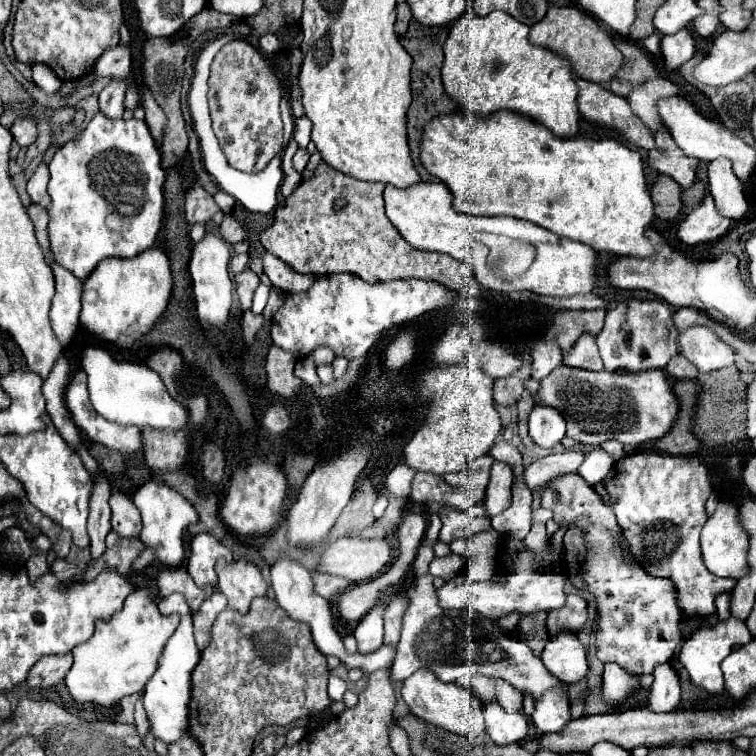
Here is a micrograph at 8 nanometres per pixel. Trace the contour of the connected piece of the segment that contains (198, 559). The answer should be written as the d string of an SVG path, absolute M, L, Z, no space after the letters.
M200 532L190 540L190 556L188 556L188 574L194 578L196 584L216 586L216 572L214 564L218 558L230 558L232 552L216 540L208 532Z

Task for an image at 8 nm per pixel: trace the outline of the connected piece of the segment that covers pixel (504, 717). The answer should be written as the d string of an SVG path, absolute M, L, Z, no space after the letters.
M490 702L484 706L486 718L486 734L492 736L496 744L514 744L526 738L528 734L528 718L524 712L506 712L498 706L498 702Z

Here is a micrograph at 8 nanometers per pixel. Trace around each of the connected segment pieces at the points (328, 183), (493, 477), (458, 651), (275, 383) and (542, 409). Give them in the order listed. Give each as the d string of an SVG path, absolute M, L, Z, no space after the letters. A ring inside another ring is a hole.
M320 162L316 176L302 182L298 190L286 198L286 204L276 210L274 224L260 236L262 246L300 274L328 276L346 272L372 284L398 278L422 278L444 284L454 292L472 286L474 274L468 264L446 254L410 248L410 244L402 240L400 232L384 214L382 192L384 184L370 184L346 176L326 162ZM336 198L346 200L342 212L334 210Z
M494 462L492 474L490 474L490 484L486 488L486 508L488 508L488 518L500 514L510 506L510 488L512 488L512 468L506 462Z
M430 574L420 576L408 590L408 596L410 604L402 616L400 642L392 664L394 682L404 682L422 666L432 670L442 682L454 682L462 686L470 684L470 678L474 674L502 678L520 692L530 694L534 700L540 698L546 690L562 686L560 680L548 674L542 660L534 656L522 640L504 634L494 624L494 620L482 616L480 612L474 612L472 608L462 608L462 612L440 608L438 596L434 596Z
M278 346L270 348L266 356L266 374L268 374L270 392L288 398L288 396L294 396L304 386L304 382L294 376L294 364L296 364L296 358L290 352Z
M536 404L528 420L528 434L538 446L552 448L564 438L566 422L556 408Z

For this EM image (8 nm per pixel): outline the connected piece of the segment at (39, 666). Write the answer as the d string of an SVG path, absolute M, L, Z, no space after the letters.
M72 654L44 656L30 670L26 684L30 688L52 688L64 680L66 672L70 670L70 664L72 664Z

